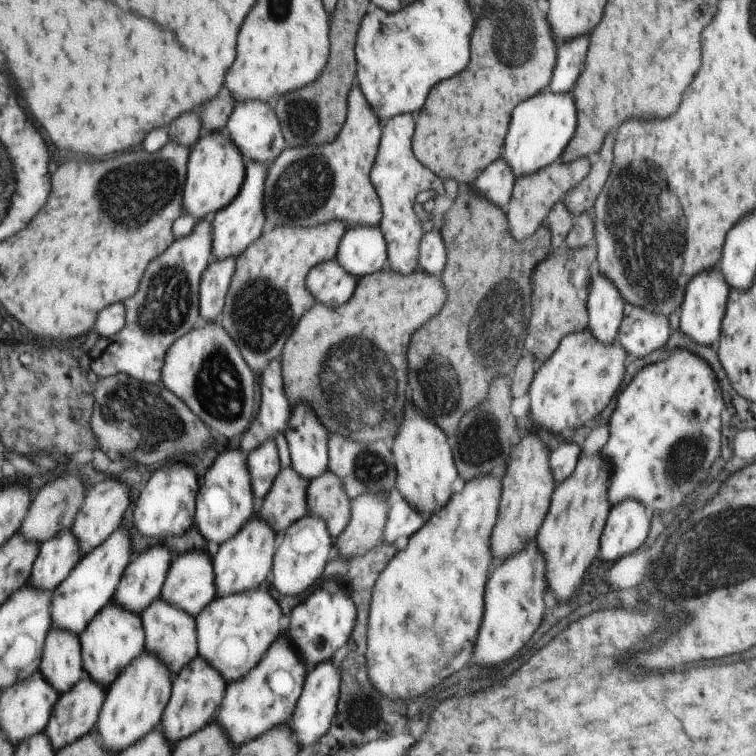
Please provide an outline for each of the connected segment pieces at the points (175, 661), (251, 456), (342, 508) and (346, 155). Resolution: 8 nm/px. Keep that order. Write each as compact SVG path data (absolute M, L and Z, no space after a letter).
M159 596L159 599L143 612L142 619L146 628L146 650L159 656L171 668L174 676L179 675L185 666L189 666L194 658L199 656L198 624L195 616L183 612L181 608L169 604L167 600L163 600L162 596Z
M267 440L265 443L259 444L258 448L248 452L245 466L251 476L254 500L258 503L269 492L272 482L280 470L275 442Z
M325 472L309 481L305 493L308 514L327 524L330 537L337 536L350 522L351 499L346 494L339 476Z
M355 84L349 93L346 122L333 142L319 146L285 146L279 156L268 165L265 188L267 198L263 203L266 222L263 223L262 232L269 232L275 226L319 226L331 220L345 222L347 229L355 226L376 226L382 219L382 205L379 204L379 196L370 182L370 168L377 158L378 144L379 118Z

